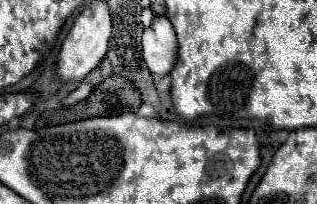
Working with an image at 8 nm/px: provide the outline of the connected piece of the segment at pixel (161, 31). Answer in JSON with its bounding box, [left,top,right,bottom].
[143,16,177,74]

